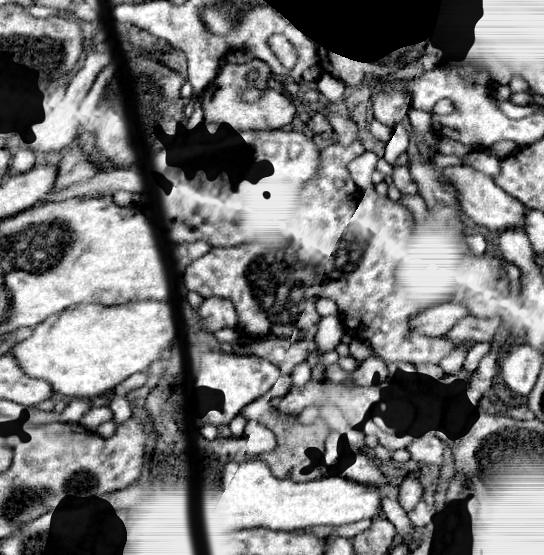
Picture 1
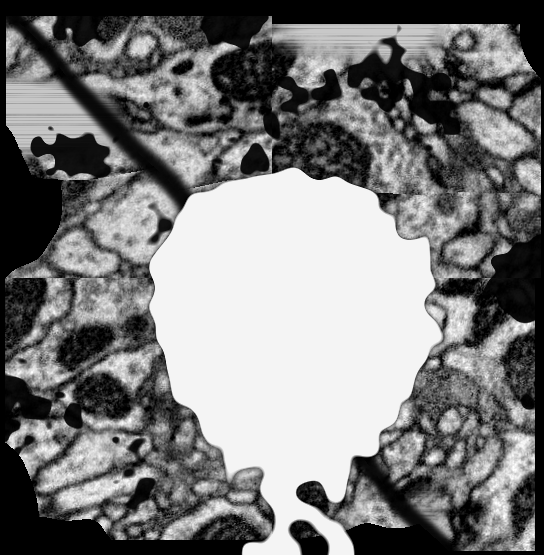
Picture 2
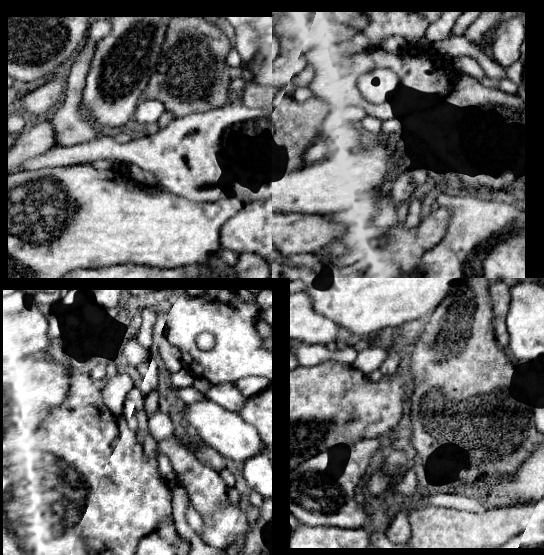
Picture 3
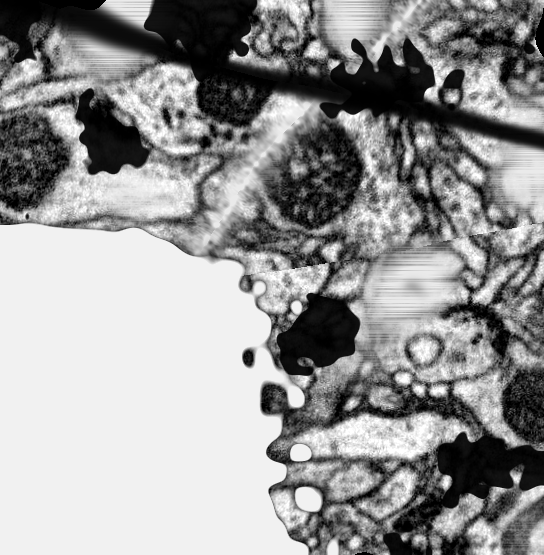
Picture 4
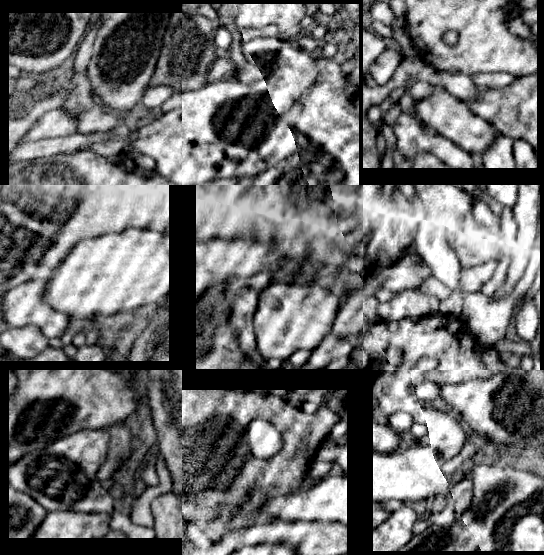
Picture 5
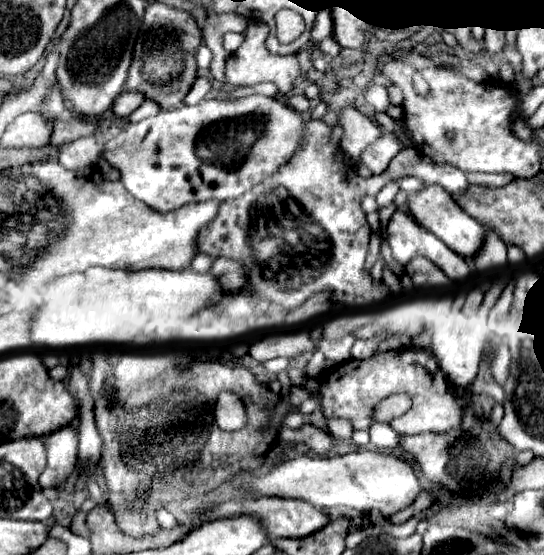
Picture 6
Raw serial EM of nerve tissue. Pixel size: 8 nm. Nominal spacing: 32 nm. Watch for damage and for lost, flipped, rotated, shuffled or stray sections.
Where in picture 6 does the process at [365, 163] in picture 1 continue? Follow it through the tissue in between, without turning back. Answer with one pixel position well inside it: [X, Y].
[359, 132]

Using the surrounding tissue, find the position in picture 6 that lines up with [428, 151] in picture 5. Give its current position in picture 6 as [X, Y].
[421, 253]

